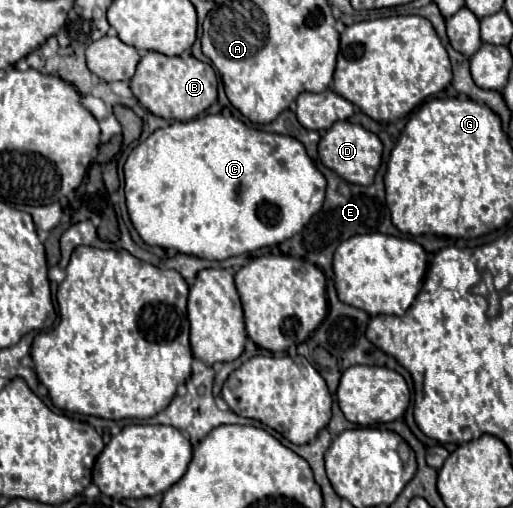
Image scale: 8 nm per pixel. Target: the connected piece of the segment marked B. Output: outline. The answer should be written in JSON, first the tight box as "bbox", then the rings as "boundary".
{"bbox":[131,52,217,122],"boundary":[[[147,52],[137,64],[135,76],[131,78],[131,90],[135,98],[155,116],[183,122],[199,116],[217,100],[217,74],[211,64],[205,64],[191,54],[183,58]]]}

